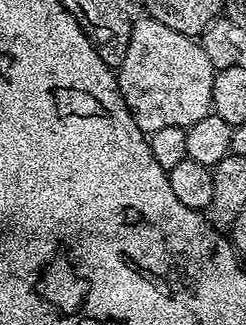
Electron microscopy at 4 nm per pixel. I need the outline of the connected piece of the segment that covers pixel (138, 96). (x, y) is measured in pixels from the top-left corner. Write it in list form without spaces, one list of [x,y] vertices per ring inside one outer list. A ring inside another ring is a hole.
[[[142,16],[133,25],[123,64],[116,67],[115,73],[117,88],[135,124],[147,136],[159,132],[159,128],[195,124],[213,109],[211,84],[215,71],[200,41],[174,32],[154,18]]]

